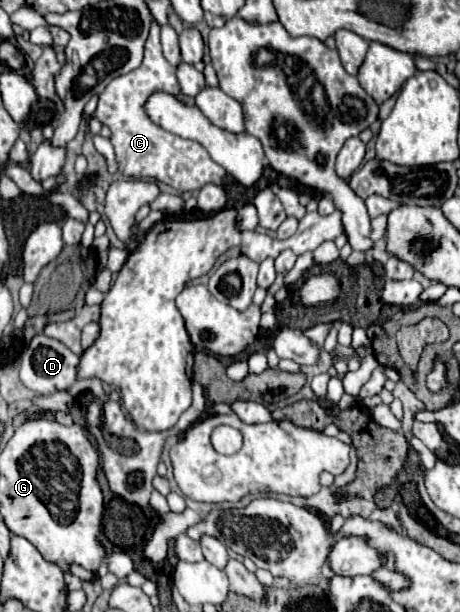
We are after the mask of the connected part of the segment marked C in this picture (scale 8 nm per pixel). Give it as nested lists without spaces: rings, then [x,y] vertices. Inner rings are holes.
[[[153,23],[149,39],[145,43],[145,59],[141,67],[113,79],[99,95],[99,105],[93,113],[93,117],[97,117],[103,125],[111,129],[111,143],[115,147],[119,173],[135,179],[149,177],[155,181],[163,181],[177,191],[199,191],[205,183],[221,185],[225,169],[209,157],[205,147],[201,147],[197,141],[181,139],[149,121],[143,111],[143,103],[153,91],[169,91],[193,105],[193,99],[181,95],[175,79],[175,67],[169,65],[161,53],[157,23]]]

